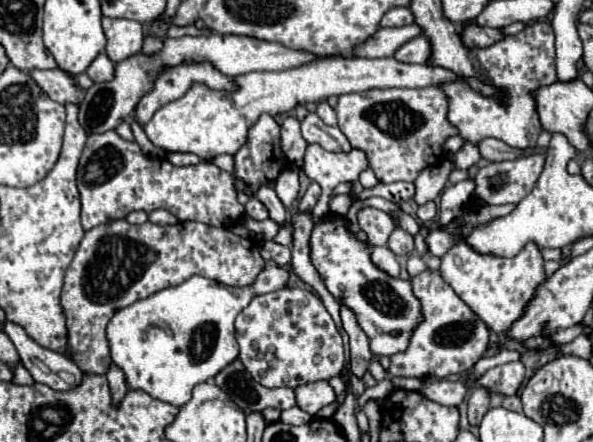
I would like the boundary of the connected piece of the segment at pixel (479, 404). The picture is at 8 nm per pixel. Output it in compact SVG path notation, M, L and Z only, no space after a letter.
M478 386L468 400L468 420L470 420L470 424L474 424L474 426L480 424L482 416L488 410L488 402L490 402L490 390L486 386Z

